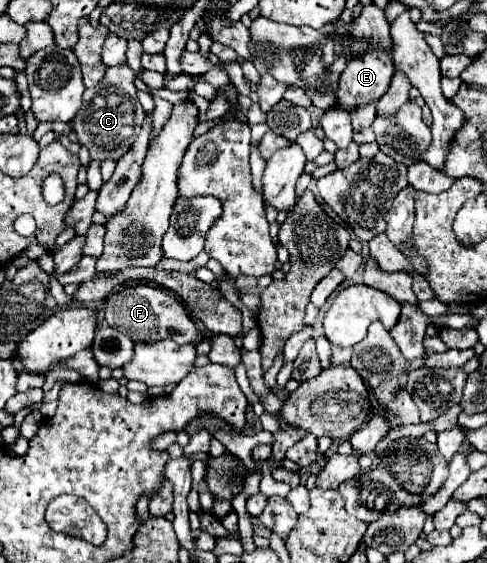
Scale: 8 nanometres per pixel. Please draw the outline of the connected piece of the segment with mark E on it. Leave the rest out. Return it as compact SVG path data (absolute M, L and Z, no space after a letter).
M361 53L349 61L339 77L335 107L353 111L361 105L379 101L389 89L393 73L395 69L389 53Z

